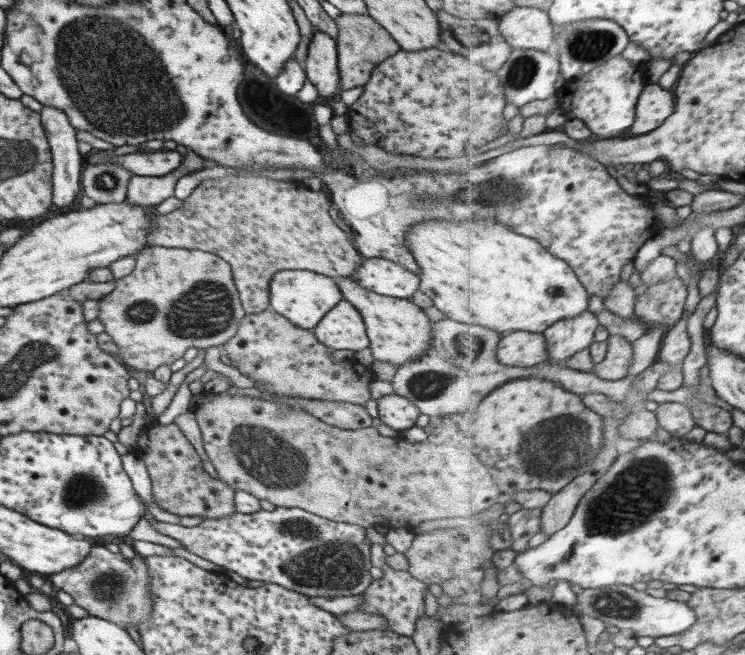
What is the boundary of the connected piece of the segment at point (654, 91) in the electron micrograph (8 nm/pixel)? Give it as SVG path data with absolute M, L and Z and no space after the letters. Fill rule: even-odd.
M659 83L649 84L639 98L637 122L633 124L633 134L647 134L659 128L675 112L676 95L663 90Z

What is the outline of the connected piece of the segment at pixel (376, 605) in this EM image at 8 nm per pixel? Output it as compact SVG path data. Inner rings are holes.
M387 567L387 574L383 572L380 579L372 580L362 594L359 594L362 596L362 603L357 612L385 617L388 622L387 629L399 636L411 638L415 630L414 622L424 614L423 596L426 588L427 585L413 578L407 571Z

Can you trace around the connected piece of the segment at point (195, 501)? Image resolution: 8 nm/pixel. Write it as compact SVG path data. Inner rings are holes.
M175 423L142 430L137 451L148 473L152 501L157 508L177 516L202 516L203 519L228 517L234 512L234 491L203 471L202 460Z

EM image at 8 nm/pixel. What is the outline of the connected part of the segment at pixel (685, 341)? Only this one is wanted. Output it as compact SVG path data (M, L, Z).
M684 316L663 338L659 359L679 366L692 350L692 339L688 332L688 317Z

